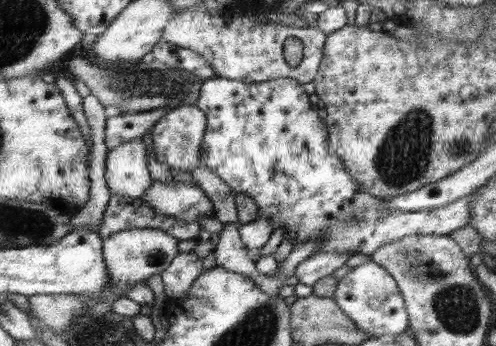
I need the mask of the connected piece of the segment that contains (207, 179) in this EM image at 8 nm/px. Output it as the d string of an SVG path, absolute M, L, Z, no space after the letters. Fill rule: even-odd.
M199 164L188 171L199 183L200 188L210 199L215 210L215 217L224 224L236 224L240 227L235 206L235 194L231 189L205 165Z

